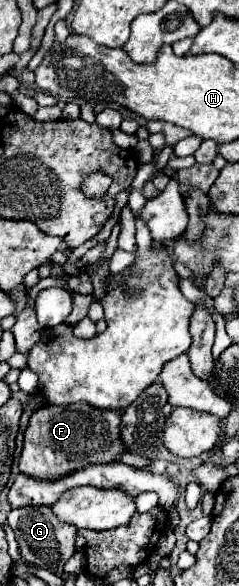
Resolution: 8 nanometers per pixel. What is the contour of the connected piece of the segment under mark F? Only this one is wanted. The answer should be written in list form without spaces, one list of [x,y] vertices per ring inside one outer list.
[[[44,405],[32,413],[30,423],[26,427],[24,449],[20,455],[20,471],[30,477],[50,479],[80,469],[82,465],[116,461],[118,455],[124,451],[122,441],[118,437],[118,425],[120,413],[94,409],[92,405]]]

